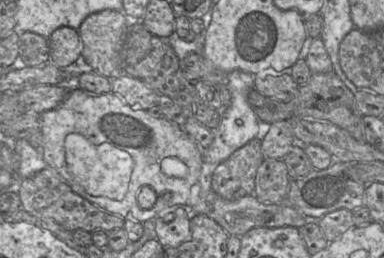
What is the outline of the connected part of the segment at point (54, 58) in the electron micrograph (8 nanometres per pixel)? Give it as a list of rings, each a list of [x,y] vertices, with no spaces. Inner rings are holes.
[[[63,26],[49,37],[50,62],[59,68],[74,64],[82,56],[82,40],[78,30]]]

